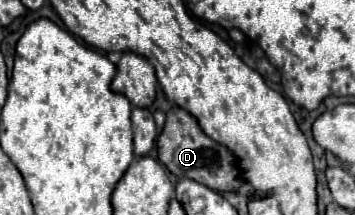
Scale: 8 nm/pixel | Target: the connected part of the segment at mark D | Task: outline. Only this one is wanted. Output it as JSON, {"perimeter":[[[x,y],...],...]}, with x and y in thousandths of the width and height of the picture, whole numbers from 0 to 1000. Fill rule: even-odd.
{"perimeter":[[[490,493],[473,530],[468,530],[468,577],[456,595],[456,614],[439,642],[439,688],[445,688],[445,744],[496,819],[496,828],[535,828],[552,837],[597,884],[614,893],[637,893],[637,884],[665,884],[682,847],[670,837],[670,772],[659,726],[642,707],[637,679],[603,660],[597,642],[586,642],[569,595],[558,586],[558,558]]]}

